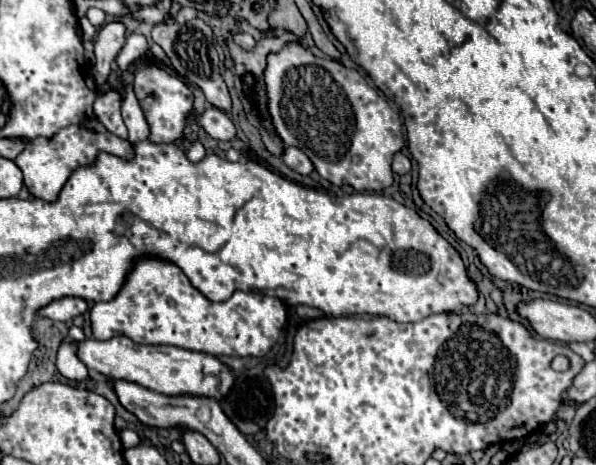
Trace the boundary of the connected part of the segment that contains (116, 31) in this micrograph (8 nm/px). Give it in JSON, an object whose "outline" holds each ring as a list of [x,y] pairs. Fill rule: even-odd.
{"outline":[[[119,20],[107,22],[95,36],[95,80],[103,84],[111,72],[111,62],[117,58],[125,44],[125,24]]]}

